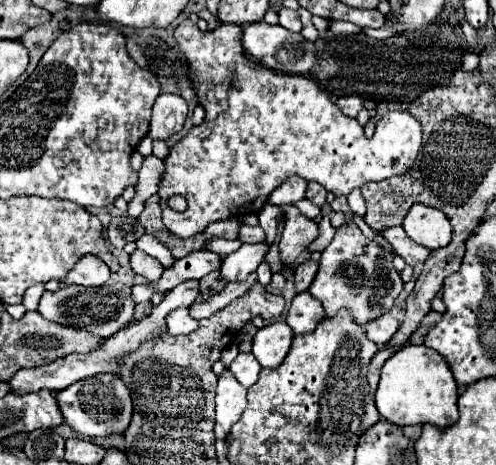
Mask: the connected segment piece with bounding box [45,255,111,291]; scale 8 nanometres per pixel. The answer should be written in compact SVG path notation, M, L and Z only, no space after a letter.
M85 255L85 257L81 257L81 261L77 261L77 265L67 273L67 277L63 281L47 281L45 289L55 291L55 289L59 289L61 285L67 285L67 283L95 287L95 285L107 283L109 275L111 275L109 267L99 257Z

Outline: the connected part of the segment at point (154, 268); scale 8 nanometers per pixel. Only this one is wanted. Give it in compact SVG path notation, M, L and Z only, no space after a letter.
M139 249L130 255L130 265L136 274L149 279L149 281L159 279L163 273L163 265L155 257L151 257Z

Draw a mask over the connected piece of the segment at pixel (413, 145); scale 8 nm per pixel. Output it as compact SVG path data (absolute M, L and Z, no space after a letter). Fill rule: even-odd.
M183 19L179 23L179 27L175 29L175 41L179 43L179 49L183 51L187 63L189 63L189 71L191 71L191 83L193 83L193 89L199 97L199 103L203 105L205 109L205 121L199 125L199 127L193 127L177 145L173 145L169 149L169 155L163 159L163 165L165 165L165 171L159 179L159 195L161 195L161 207L163 207L163 225L179 239L187 239L187 237L193 237L197 233L203 233L205 227L213 221L223 221L223 219L231 219L231 217L243 217L247 213L259 213L263 209L263 205L267 203L269 199L269 193L273 189L277 189L285 179L289 179L291 175L299 175L307 181L317 181L321 183L327 191L335 193L335 195L349 195L355 187L361 187L369 181L383 181L387 177L393 177L393 175L403 175L407 173L415 159L417 159L417 153L421 149L421 125L419 121L405 113L405 111L391 111L387 115L383 115L379 121L377 121L377 129L375 129L375 135L373 139L367 139L363 129L357 129L357 119L353 117L345 117L341 115L341 109L329 99L329 95L315 83L315 79L311 77L305 77L305 75L281 75L281 73L273 73L271 69L265 69L263 65L257 65L255 61L249 61L247 59L247 53L245 49L241 47L241 33L243 33L243 27L241 25L225 25L221 23L217 29L211 29L211 31L201 31L191 19ZM169 195L183 195L187 199L187 209L177 213L173 211L169 205L167 205L167 197Z

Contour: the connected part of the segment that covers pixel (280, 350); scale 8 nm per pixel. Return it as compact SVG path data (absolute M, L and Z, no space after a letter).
M271 323L257 331L251 353L257 357L261 367L279 367L287 357L293 341L293 331L287 323Z

